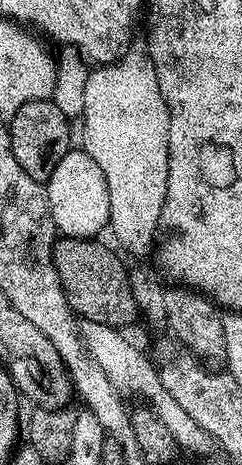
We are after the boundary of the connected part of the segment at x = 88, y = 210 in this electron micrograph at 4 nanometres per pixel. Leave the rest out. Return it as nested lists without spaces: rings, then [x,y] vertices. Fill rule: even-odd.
[[[69,151],[60,161],[60,165],[56,165],[45,189],[54,226],[63,236],[71,239],[93,239],[101,236],[102,230],[107,230],[110,221],[108,185],[104,181],[100,165],[96,165],[96,161],[92,161],[86,151]]]

